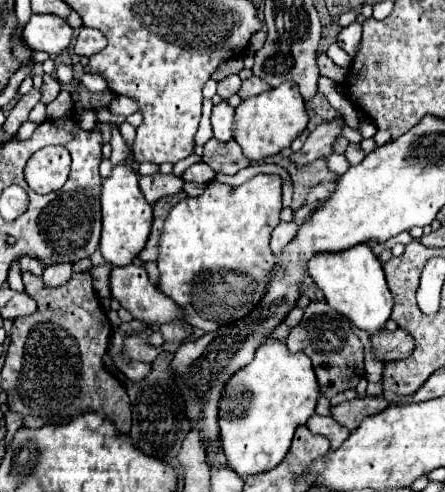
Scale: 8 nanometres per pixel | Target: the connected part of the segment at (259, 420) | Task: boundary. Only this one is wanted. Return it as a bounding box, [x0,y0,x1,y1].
[219,338,319,476]

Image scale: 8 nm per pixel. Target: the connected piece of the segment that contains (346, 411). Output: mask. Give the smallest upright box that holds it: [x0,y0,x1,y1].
[331,396,389,432]

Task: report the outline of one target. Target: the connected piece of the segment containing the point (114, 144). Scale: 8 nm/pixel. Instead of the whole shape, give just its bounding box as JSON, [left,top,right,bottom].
[109,124,127,164]

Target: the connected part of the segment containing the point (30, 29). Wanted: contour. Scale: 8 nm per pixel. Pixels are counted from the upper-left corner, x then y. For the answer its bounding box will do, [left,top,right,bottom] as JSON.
[23,14,71,56]

